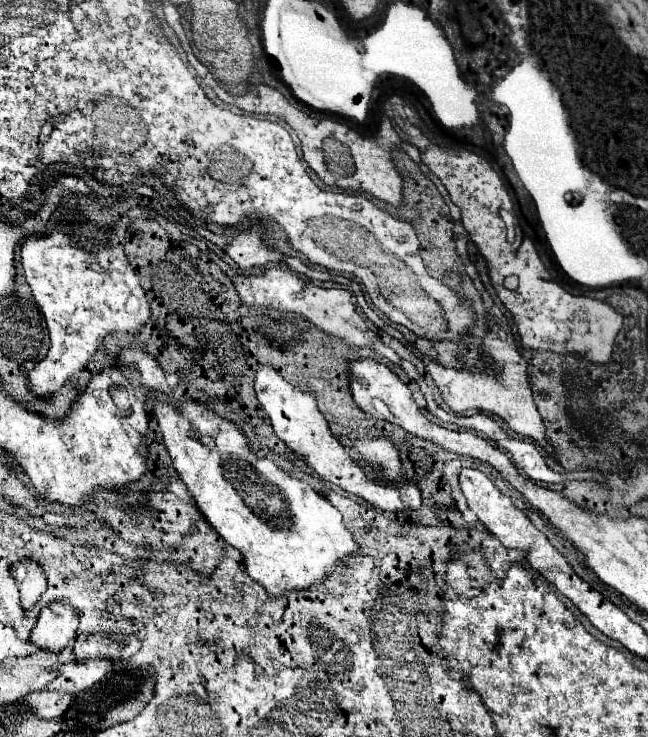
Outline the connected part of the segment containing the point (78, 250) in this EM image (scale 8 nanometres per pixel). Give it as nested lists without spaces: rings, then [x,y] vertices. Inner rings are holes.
[[[75,213],[67,225],[55,227],[49,235],[43,237],[31,235],[21,247],[23,271],[47,321],[51,337],[47,357],[29,373],[29,389],[37,397],[55,393],[71,375],[81,373],[89,357],[103,343],[105,335],[113,331],[135,335],[139,327],[151,319],[145,291],[139,285],[135,269],[129,265],[123,253],[125,219],[119,219],[111,227],[107,245],[97,243],[95,251],[87,251],[73,239],[79,223],[81,215]]]

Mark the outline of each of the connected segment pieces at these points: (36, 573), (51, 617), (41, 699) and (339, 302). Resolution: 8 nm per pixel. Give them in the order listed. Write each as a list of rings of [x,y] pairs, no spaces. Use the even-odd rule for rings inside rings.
[[[25,557],[15,565],[15,579],[21,591],[21,607],[31,609],[41,593],[47,589],[47,577],[43,567],[35,559]]]
[[[51,601],[39,613],[37,625],[31,633],[31,641],[41,649],[61,651],[71,645],[79,625],[79,615],[61,601]]]
[[[35,691],[25,697],[25,705],[37,713],[37,717],[45,719],[61,719],[61,715],[71,707],[75,695],[63,691]]]
[[[271,267],[267,271],[263,271],[261,275],[249,275],[249,273],[241,273],[237,269],[227,269],[225,271],[233,281],[235,281],[235,289],[239,293],[241,301],[255,301],[255,305],[265,307],[265,309],[277,309],[277,311],[291,311],[297,313],[305,319],[309,319],[317,329],[339,337],[343,341],[347,341],[349,345],[359,345],[359,347],[373,347],[381,357],[399,363],[399,355],[385,347],[383,341],[379,339],[379,335],[375,331],[371,331],[365,323],[365,319],[355,311],[355,305],[351,303],[351,293],[343,288],[323,288],[317,284],[307,281],[301,281],[295,273],[289,273],[281,267]]]

